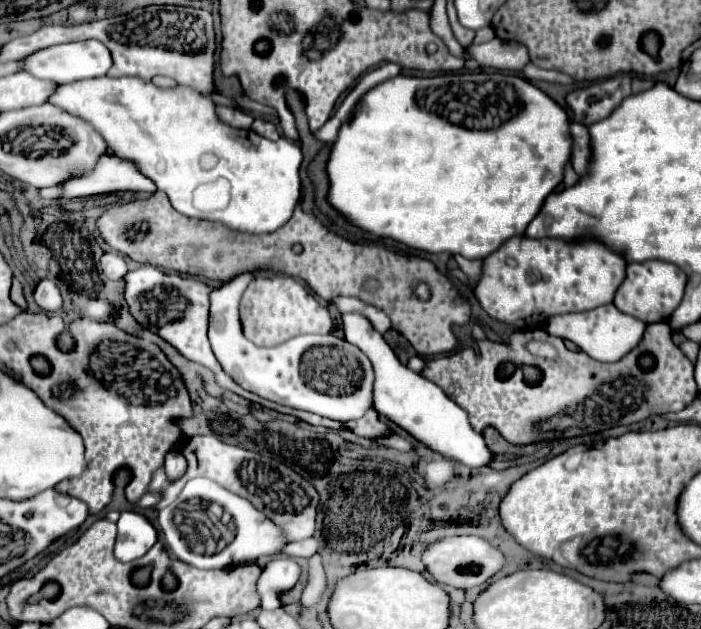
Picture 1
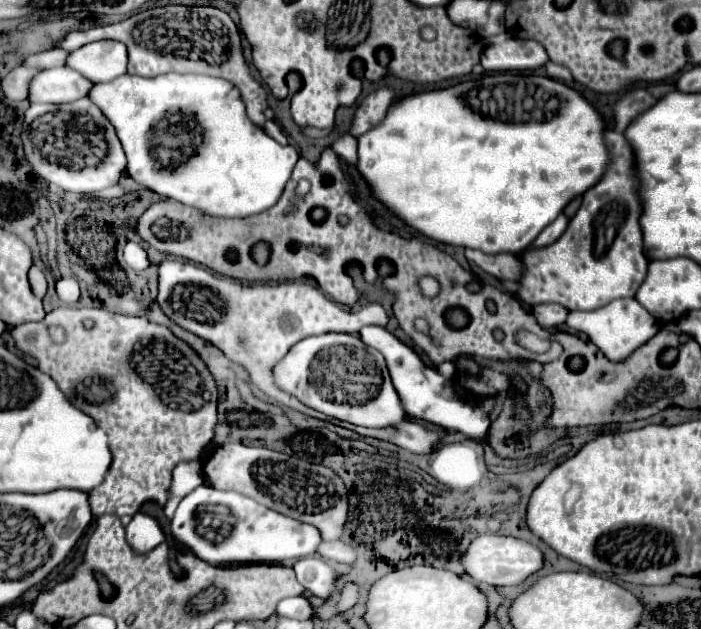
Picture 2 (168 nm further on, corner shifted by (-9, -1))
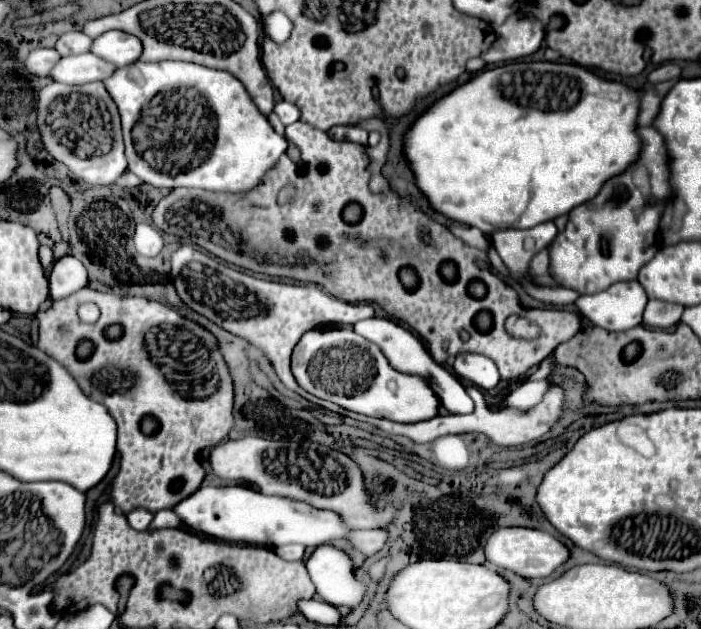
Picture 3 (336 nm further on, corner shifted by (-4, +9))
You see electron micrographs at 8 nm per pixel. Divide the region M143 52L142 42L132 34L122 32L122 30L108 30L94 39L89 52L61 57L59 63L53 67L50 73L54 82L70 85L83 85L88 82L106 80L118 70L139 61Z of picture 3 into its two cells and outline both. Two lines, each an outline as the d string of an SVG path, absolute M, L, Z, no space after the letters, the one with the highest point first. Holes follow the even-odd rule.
M108 30L94 39L90 51L116 64L116 67L124 67L139 61L143 52L143 44L132 34L122 32L122 30Z
M89 51L61 57L59 63L53 67L50 76L54 82L83 85L88 82L106 80L117 70L116 64L112 64Z

